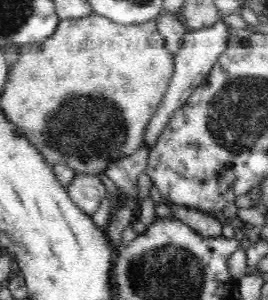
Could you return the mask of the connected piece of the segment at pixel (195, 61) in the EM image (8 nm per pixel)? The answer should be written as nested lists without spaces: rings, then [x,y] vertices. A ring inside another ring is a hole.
[[[222,20],[216,21],[214,25],[210,27],[204,27],[202,30],[194,29],[187,30],[184,35],[182,47],[174,57],[174,69],[173,76],[171,77],[166,95],[160,101],[158,109],[154,111],[152,119],[150,119],[150,125],[146,127],[146,133],[144,133],[144,146],[151,147],[157,142],[158,136],[162,133],[162,130],[166,127],[169,119],[174,115],[177,109],[180,109],[188,97],[192,95],[192,92],[206,79],[206,75],[212,70],[212,67],[216,64],[216,61],[222,55],[222,52],[227,48],[228,39],[230,34],[228,28]]]

